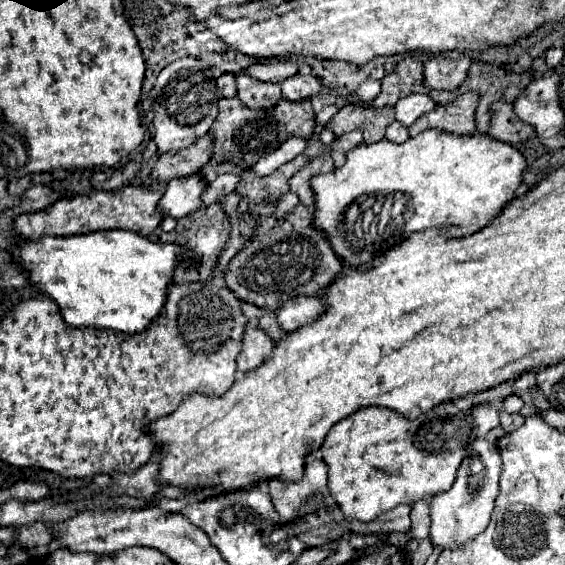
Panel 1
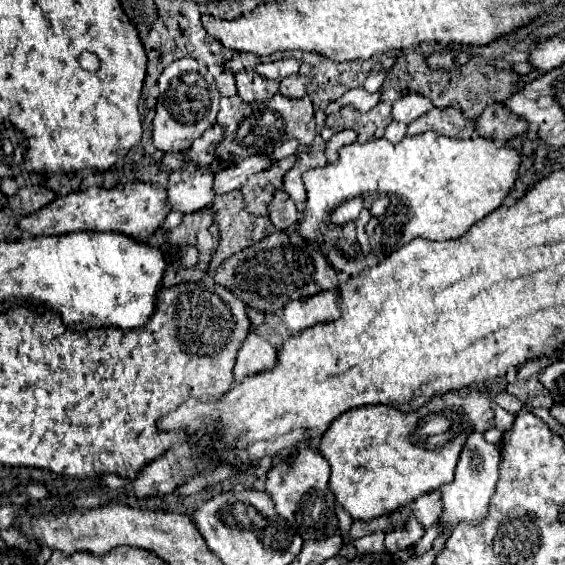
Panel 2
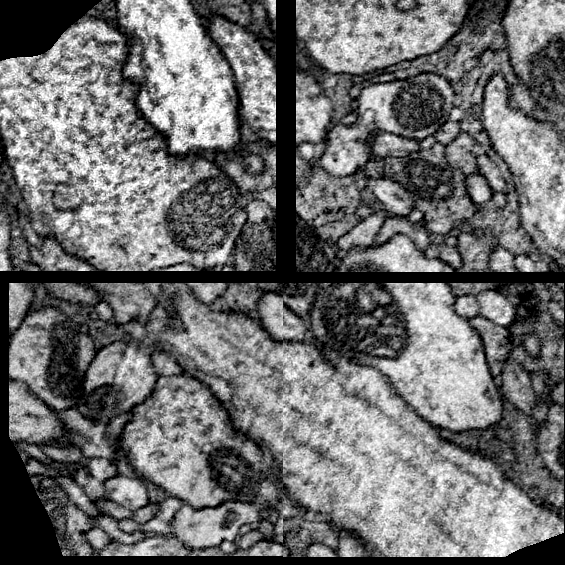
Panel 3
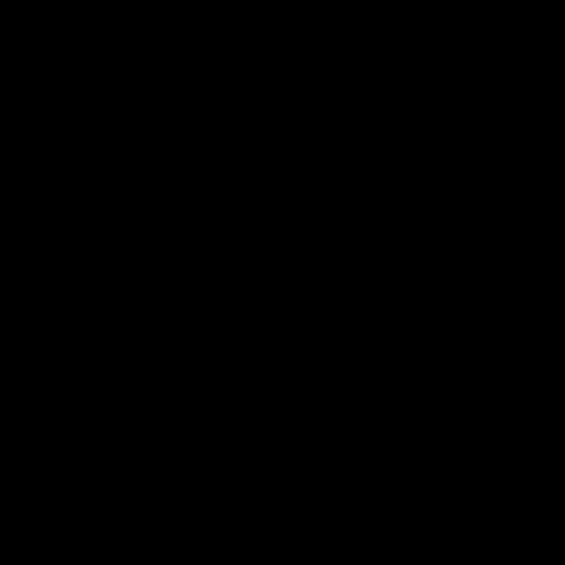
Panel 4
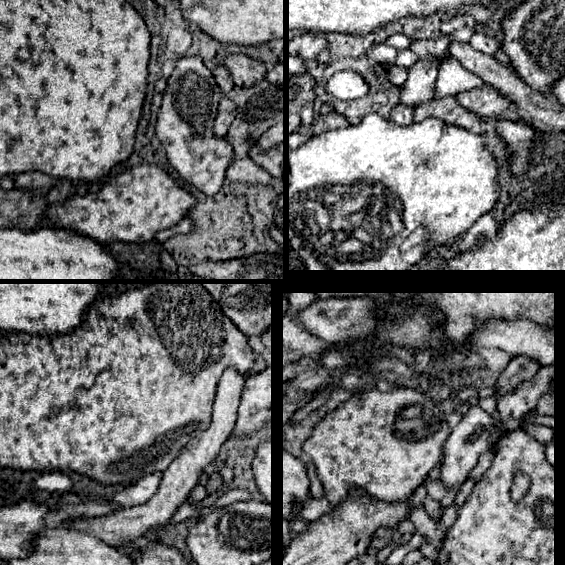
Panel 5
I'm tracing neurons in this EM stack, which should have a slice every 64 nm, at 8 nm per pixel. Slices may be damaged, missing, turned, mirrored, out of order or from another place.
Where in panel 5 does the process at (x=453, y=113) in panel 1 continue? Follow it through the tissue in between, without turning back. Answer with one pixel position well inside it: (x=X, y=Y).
(x=447, y=108)

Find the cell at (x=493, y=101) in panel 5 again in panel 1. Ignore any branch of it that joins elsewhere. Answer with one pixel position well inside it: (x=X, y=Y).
(x=507, y=126)

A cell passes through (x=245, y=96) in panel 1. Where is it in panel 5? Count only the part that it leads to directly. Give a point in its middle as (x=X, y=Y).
(x=248, y=72)

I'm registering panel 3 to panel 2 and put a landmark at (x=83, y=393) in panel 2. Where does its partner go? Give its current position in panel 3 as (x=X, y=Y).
(x=87, y=142)

